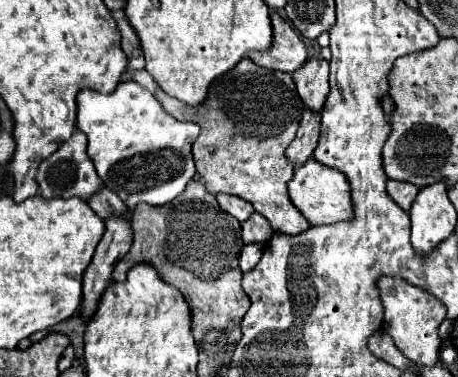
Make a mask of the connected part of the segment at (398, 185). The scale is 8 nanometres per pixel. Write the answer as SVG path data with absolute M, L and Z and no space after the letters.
M387 181L387 193L389 193L389 197L391 197L403 211L409 211L415 195L419 193L419 189L417 189L415 185L411 185L411 183Z

